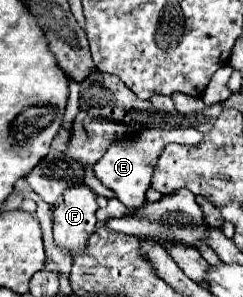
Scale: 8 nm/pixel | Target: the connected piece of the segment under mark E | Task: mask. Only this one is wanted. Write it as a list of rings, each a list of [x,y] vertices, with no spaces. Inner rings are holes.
[[[134,129],[126,139],[110,143],[106,155],[102,155],[102,159],[98,159],[98,163],[94,165],[94,173],[106,187],[116,193],[118,201],[122,201],[128,209],[136,211],[138,207],[142,207],[142,203],[146,203],[146,191],[150,189],[152,173],[162,149],[168,143],[196,145],[198,141],[202,141],[202,133],[194,129]]]

